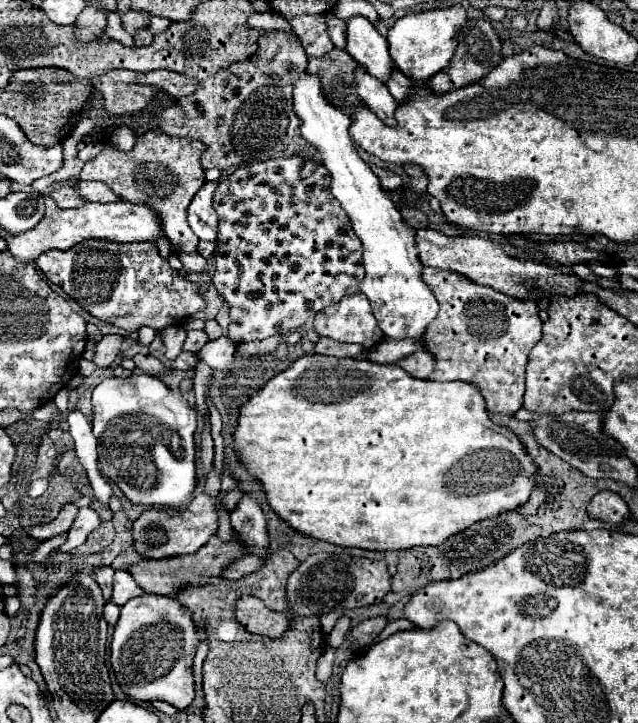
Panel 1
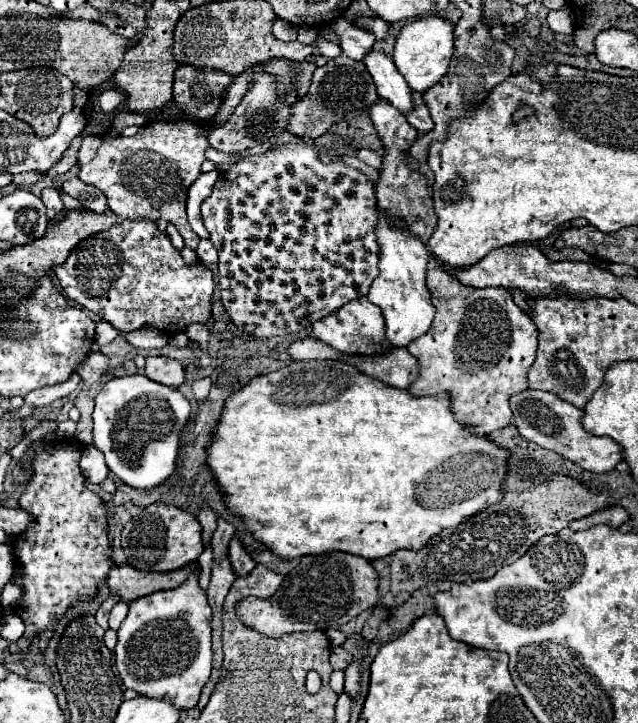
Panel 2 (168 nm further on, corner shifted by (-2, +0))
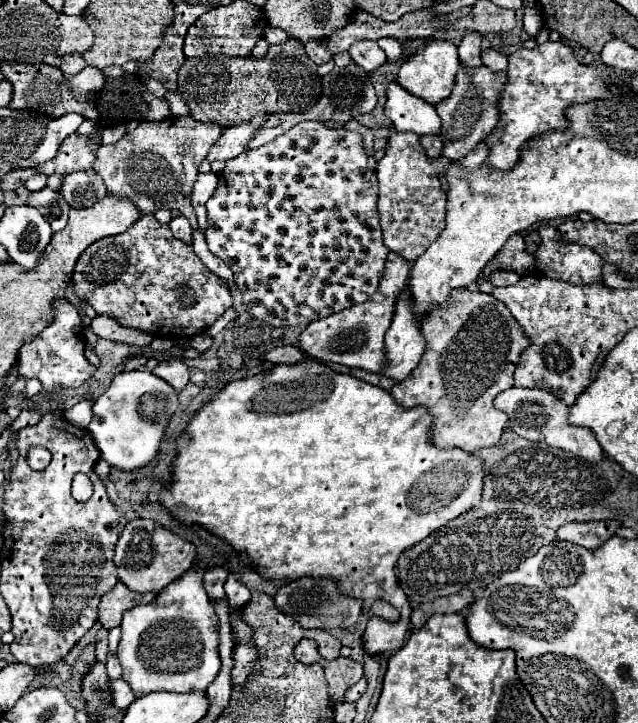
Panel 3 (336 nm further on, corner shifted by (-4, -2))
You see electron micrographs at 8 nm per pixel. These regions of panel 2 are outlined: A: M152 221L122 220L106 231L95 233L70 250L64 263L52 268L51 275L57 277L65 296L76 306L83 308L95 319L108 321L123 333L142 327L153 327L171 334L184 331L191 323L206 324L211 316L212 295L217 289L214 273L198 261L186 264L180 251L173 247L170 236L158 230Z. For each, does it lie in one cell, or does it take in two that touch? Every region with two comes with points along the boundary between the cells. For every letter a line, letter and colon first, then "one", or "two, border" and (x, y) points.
A: one

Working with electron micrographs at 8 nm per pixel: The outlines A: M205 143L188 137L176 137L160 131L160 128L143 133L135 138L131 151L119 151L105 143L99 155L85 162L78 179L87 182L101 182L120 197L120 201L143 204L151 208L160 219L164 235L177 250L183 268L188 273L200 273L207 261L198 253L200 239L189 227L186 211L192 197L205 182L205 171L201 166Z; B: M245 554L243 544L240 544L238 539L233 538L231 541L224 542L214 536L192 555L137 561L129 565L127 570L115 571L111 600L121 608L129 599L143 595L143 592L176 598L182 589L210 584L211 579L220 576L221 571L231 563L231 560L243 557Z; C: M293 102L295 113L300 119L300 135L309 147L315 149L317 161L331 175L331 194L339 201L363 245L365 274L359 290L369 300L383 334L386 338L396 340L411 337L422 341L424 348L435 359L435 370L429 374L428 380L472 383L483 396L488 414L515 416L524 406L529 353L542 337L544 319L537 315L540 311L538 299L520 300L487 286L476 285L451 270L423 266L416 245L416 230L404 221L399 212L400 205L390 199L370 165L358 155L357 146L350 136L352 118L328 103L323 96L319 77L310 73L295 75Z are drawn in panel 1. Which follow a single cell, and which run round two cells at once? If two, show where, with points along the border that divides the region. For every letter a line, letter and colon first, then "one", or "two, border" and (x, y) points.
A: one
B: two, border (125, 570), (133, 580), (144, 591)
C: two, border (424, 266), (421, 279), (430, 288), (439, 308), (436, 315), (424, 329), (421, 340)

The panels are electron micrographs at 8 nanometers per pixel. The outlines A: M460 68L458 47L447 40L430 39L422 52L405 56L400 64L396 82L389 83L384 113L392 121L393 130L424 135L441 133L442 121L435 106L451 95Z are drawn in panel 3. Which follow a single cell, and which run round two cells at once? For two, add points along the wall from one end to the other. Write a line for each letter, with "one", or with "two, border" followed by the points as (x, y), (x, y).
A: two, border (396, 82), (411, 94), (426, 100), (434, 106)

